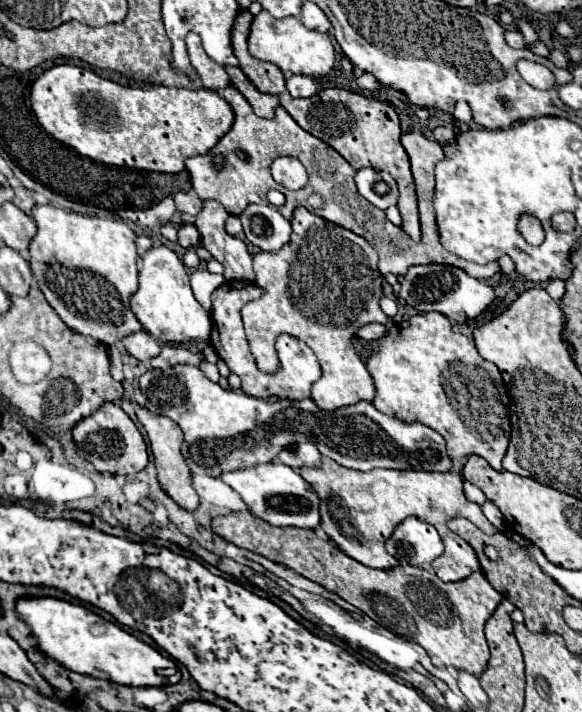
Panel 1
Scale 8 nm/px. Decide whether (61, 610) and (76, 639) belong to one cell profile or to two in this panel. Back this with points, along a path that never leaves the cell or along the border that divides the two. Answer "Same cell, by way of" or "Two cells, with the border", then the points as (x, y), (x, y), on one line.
Same cell, by way of (64, 625)

